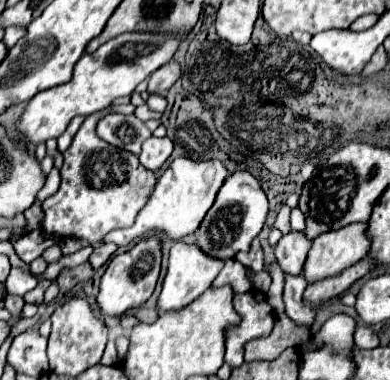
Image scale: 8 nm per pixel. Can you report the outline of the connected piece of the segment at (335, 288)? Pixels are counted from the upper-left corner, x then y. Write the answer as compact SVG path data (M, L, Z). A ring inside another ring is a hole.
M366 257L366 259L358 261L356 265L344 269L342 273L338 273L334 277L328 277L328 279L322 279L322 281L316 281L316 283L308 283L306 289L304 289L304 301L312 303L312 305L326 303L332 297L342 295L354 281L362 279L372 269L374 269L374 259Z

